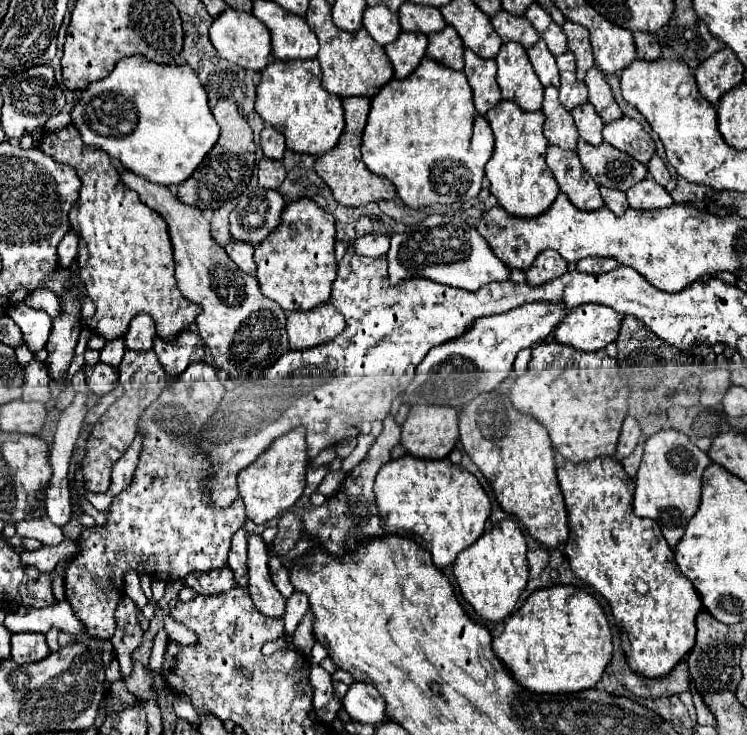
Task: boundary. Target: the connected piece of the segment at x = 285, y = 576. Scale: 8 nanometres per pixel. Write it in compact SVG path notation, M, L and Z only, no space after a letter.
M271 554L271 558L269 558L269 570L271 570L271 578L273 578L273 584L277 586L277 590L279 590L285 598L289 598L289 596L295 592L295 588L293 588L293 584L289 582L289 572L287 572L287 568L283 566L283 562L279 560L279 556Z

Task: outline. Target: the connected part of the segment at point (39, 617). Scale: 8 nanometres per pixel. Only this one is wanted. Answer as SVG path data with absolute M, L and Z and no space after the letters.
M57 600L44 608L19 608L15 614L7 614L5 626L11 632L36 632L47 634L49 628L57 628L73 638L87 634L85 624L75 616L67 600Z

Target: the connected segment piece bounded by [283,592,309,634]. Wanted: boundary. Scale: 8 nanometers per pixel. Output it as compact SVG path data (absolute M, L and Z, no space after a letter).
M297 592L297 596L291 596L291 604L287 604L285 620L283 620L287 634L293 634L293 630L297 628L301 618L307 614L307 610L309 610L307 596L303 596L301 592Z

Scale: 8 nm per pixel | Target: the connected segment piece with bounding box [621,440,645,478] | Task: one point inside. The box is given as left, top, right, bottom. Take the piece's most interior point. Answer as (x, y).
(630, 464)

